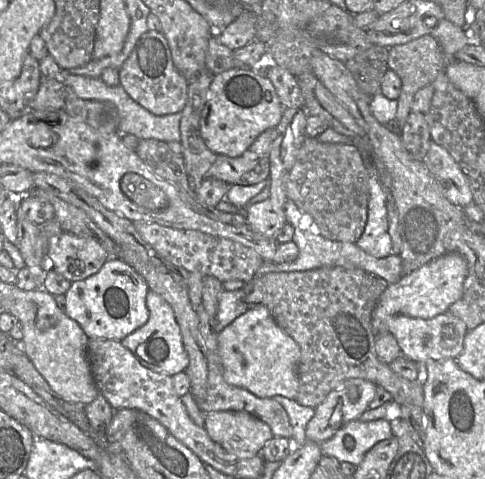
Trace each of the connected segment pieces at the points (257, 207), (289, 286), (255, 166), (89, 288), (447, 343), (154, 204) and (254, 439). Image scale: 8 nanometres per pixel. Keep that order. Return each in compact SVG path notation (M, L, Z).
M270 198L246 208L247 226L255 233L274 238L287 223L284 208L275 206Z
M340 266L322 267L308 271L271 272L261 276L256 276L250 282L245 284L246 295L244 301L247 303L248 308L255 307L258 304L265 305L269 309L277 324L299 345L300 360L297 368L298 391L295 398L296 402L302 406L312 407L315 409L324 401L329 392L335 389L340 383L350 378L361 378L388 391L392 395L392 401L399 405L410 404L422 408L424 403L423 383L417 380L410 381L397 375L390 369L389 364L382 363L379 360L376 353L376 336L372 330L372 314L380 295L388 285L389 283L378 275L368 273L361 269L346 269Z
M248 150L239 157L228 157L217 155L215 162L212 164L206 178L216 178L225 181L230 185L250 186L268 179L270 174L270 165L267 156L248 155Z
M109 258L96 274L71 283L65 293L64 312L81 326L89 339L121 341L148 321L148 292L146 280L130 265L119 258Z
M448 311L433 318L412 318L403 314L393 315L388 322L388 330L394 335L405 356L418 364L428 360L457 359L463 351L463 344L468 329L466 324Z
M126 173L120 181L122 192L134 203L150 210L167 207L168 197L151 181L136 173Z
M245 411L206 413L204 428L227 452L245 458L260 454L264 445L274 437L267 423Z

